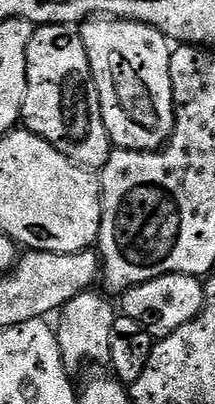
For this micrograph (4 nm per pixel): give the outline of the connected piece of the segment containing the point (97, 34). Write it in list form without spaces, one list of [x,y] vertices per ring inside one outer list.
[[[94,17],[82,24],[81,40],[87,49],[91,73],[101,106],[103,125],[109,134],[110,144],[126,153],[157,153],[164,148],[173,135],[175,113],[173,112],[173,90],[171,89],[170,40],[159,29],[146,23],[130,19]]]

